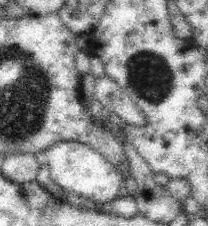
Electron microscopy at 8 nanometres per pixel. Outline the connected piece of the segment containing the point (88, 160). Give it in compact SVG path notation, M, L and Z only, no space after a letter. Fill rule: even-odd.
M60 141L49 147L45 154L49 165L49 177L58 187L62 187L64 192L86 197L98 206L118 198L118 193L124 185L118 168L89 145L79 141Z

